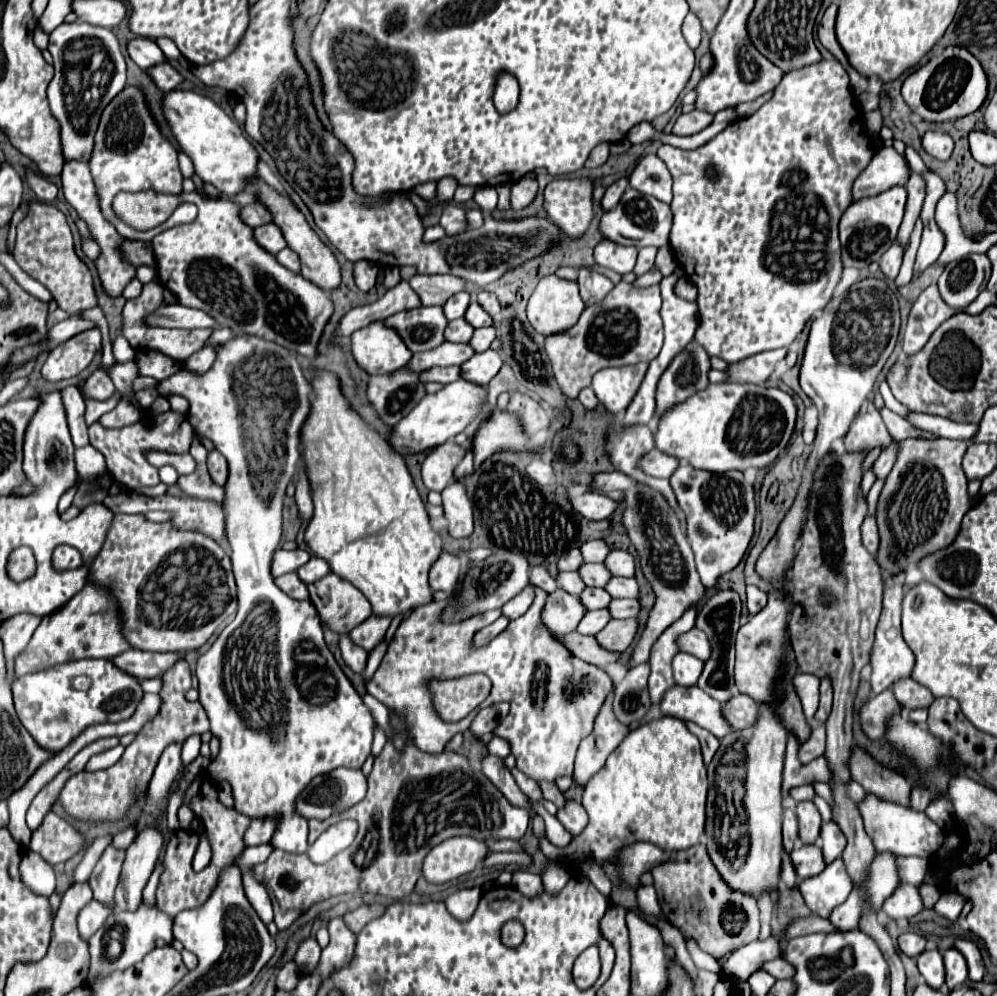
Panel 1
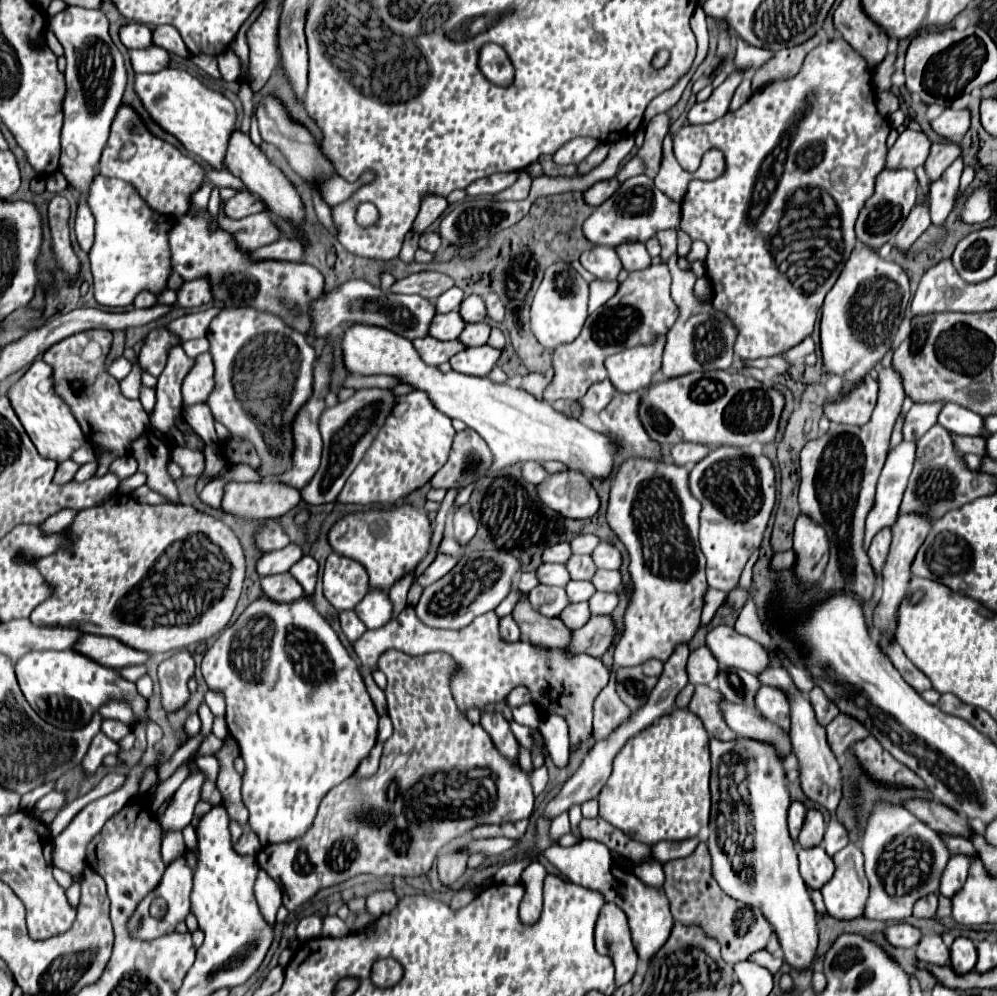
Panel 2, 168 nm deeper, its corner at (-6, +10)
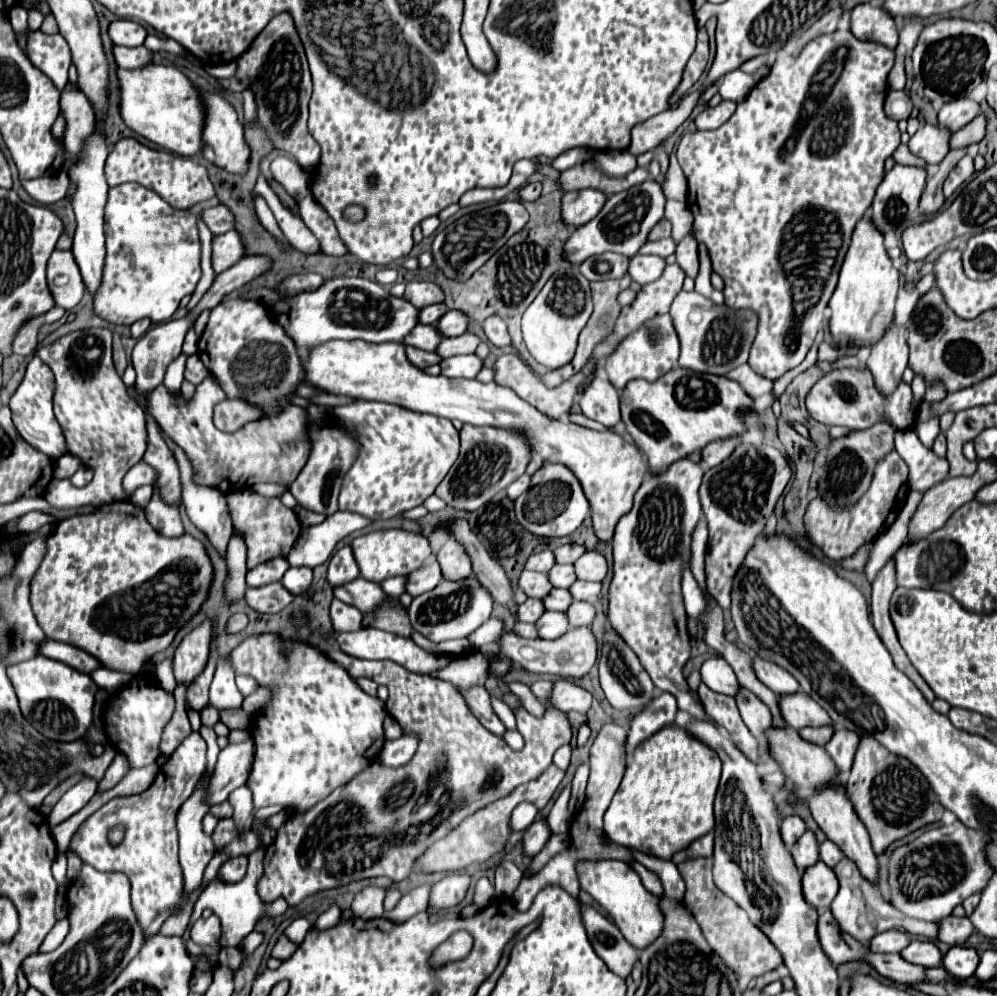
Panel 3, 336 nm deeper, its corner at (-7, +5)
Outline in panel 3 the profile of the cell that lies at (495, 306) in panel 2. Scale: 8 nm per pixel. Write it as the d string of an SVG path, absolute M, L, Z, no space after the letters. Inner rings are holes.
M488 317L484 323L484 333L488 337L488 343L494 347L508 347L512 345L506 323L500 317Z

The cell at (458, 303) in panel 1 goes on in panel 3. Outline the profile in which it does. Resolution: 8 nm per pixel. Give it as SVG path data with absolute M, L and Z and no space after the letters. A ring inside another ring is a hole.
M444 303L424 307L424 309L418 313L418 323L436 325L436 323L438 323L438 317L442 317L442 313L446 313L446 305L444 305Z

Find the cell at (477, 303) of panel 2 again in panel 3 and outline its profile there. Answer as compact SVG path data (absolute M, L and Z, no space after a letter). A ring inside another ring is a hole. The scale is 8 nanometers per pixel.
M446 311L436 323L436 329L442 337L458 337L466 331L466 327L468 319L460 311Z

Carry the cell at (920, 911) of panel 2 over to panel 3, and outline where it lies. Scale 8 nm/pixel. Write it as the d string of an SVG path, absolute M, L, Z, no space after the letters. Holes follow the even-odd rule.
M946 917L940 923L940 941L948 945L964 945L974 935L974 925L968 917Z

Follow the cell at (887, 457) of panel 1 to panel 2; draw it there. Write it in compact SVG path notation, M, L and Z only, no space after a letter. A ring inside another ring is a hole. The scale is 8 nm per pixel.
M945 402L913 404L913 408L909 410L909 414L905 416L905 422L903 422L903 440L917 442L931 426L935 426L941 404L945 404Z

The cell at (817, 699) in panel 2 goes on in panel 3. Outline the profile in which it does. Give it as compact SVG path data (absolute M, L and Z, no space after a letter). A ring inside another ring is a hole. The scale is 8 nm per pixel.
M804 727L798 731L798 735L802 735L802 739L810 741L810 743L816 743L816 745L826 745L832 737L834 729L830 727L824 727L824 729L814 729L814 727Z

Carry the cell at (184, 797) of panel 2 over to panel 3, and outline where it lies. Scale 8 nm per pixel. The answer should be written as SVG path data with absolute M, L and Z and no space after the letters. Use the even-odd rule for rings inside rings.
M248 737L242 743L230 743L220 751L208 789L210 803L226 801L230 791L246 783L252 769L254 755L256 755L256 745L252 737Z

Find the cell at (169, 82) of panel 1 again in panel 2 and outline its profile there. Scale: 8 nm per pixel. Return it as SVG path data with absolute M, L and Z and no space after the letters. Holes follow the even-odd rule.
M149 46L145 50L131 50L131 64L135 72L155 74L169 68L169 52L161 46Z

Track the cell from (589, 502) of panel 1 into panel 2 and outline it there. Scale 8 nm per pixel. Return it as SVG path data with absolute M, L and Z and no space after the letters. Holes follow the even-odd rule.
M581 472L553 474L539 484L539 502L557 510L561 516L591 518L601 508L601 500L591 480Z

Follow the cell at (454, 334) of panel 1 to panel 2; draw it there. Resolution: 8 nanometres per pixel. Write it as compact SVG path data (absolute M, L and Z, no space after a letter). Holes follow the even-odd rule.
M457 310L447 312L447 314L437 314L433 318L433 328L429 328L429 334L433 334L437 340L453 340L457 338L467 322L461 318Z

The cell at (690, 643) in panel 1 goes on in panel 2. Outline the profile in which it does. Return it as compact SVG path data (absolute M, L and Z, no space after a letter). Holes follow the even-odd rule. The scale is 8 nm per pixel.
M725 624L711 628L705 644L721 666L745 668L747 672L755 674L767 664L767 652L759 642L735 632L735 628Z

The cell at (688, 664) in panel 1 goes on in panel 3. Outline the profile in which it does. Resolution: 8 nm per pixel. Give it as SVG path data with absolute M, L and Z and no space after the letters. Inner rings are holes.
M712 657L708 661L704 661L702 669L702 681L716 693L724 693L730 697L736 697L740 691L740 683L736 679L736 673L732 671L732 667L726 663L726 659L722 657Z

